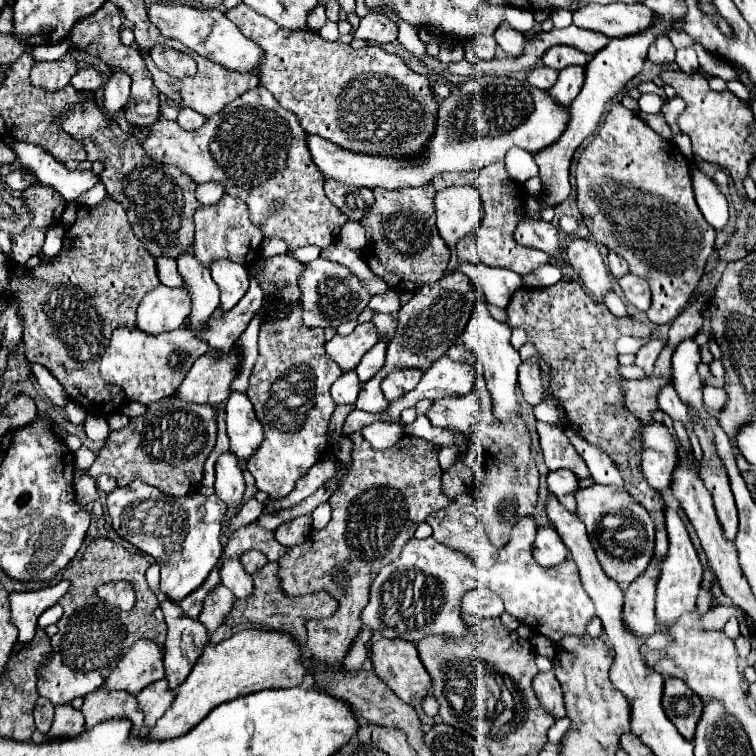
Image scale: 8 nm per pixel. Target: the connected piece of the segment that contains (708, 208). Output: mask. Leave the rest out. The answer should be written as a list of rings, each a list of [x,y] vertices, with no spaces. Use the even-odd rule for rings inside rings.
[[[692,165],[692,185],[696,203],[714,229],[722,229],[728,223],[728,203],[718,185],[696,165]]]

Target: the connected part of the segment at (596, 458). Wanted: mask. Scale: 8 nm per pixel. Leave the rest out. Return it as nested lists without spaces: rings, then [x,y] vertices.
[[[568,427],[564,429],[564,433],[570,439],[570,443],[574,445],[574,449],[580,453],[580,457],[586,461],[586,467],[590,469],[590,475],[596,483],[616,485],[618,489],[624,487],[624,481],[622,481],[618,467],[612,463],[612,459],[600,447],[590,445],[586,439],[582,439],[576,431],[572,431]]]

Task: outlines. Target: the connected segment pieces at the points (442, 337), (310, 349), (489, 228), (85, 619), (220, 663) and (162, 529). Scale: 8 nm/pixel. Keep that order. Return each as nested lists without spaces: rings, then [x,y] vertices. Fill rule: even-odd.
[[[448,273],[438,283],[418,289],[418,293],[398,313],[400,327],[396,331],[396,337],[388,345],[386,365],[370,381],[362,383],[356,407],[368,413],[384,413],[388,409],[388,401],[384,399],[380,389],[382,379],[396,369],[426,371],[434,361],[438,361],[448,351],[448,347],[462,337],[462,331],[468,325],[468,317],[472,313],[472,305],[476,305],[478,295],[482,295],[480,289],[476,289],[476,285],[472,285],[472,281],[464,277],[464,273]]]
[[[292,307],[284,321],[270,321],[260,327],[260,355],[250,375],[248,399],[264,425],[264,445],[248,461],[248,471],[254,475],[256,487],[266,491],[270,499],[286,497],[296,481],[328,451],[326,435],[336,409],[330,385],[342,375],[342,369],[326,355],[324,343],[324,329],[306,327],[300,307]]]
[[[496,163],[482,171],[472,171],[472,173],[442,173],[440,177],[436,177],[436,181],[432,181],[432,185],[438,191],[452,185],[470,185],[480,193],[480,201],[484,205],[484,217],[480,219],[480,225],[472,229],[472,233],[468,233],[462,241],[458,241],[456,251],[458,251],[460,261],[470,261],[472,264],[483,263],[490,267],[504,267],[504,269],[516,271],[518,275],[526,275],[532,269],[550,261],[550,257],[544,251],[518,245],[512,239],[518,219],[524,217],[524,209],[516,205],[524,205],[526,191],[518,181],[514,181],[508,175],[504,163]]]
[[[94,539],[82,555],[78,555],[66,569],[64,579],[70,581],[68,593],[58,601],[64,607],[62,619],[56,623],[58,633],[52,637],[52,655],[42,663],[38,671],[38,693],[40,697],[50,699],[54,705],[72,703],[76,697],[84,697],[96,691],[108,677],[114,663],[118,663],[122,651],[132,647],[142,637],[150,637],[156,643],[164,643],[166,639],[166,623],[154,617],[154,609],[158,607],[158,599],[154,591],[150,591],[146,583],[146,569],[150,567],[150,559],[140,553],[128,551],[124,545],[114,543],[110,539]],[[100,581],[130,581],[136,594],[136,607],[132,611],[122,611],[106,601],[96,597],[96,585]]]
[[[244,629],[218,645],[206,645],[202,657],[196,661],[188,679],[176,689],[172,707],[160,717],[156,727],[148,733],[150,739],[174,739],[196,727],[220,703],[262,691],[296,687],[304,681],[306,667],[302,663],[302,649],[298,641],[280,631]]]
[[[134,481],[108,493],[108,513],[112,517],[112,529],[124,541],[156,557],[162,567],[160,589],[176,603],[198,589],[222,557],[220,531],[224,503],[216,495],[204,497],[200,493],[188,493],[174,497],[142,481]]]

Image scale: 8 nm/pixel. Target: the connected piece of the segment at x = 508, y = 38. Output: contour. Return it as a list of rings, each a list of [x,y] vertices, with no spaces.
[[[506,21],[500,23],[500,27],[494,31],[494,39],[496,43],[502,47],[502,51],[510,57],[518,57],[522,55],[522,49],[524,49],[524,35],[516,29],[512,29]]]

